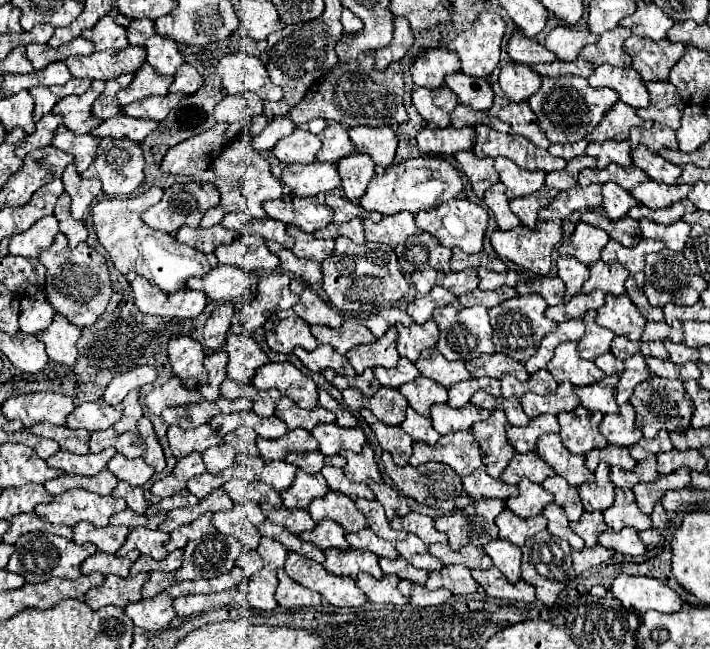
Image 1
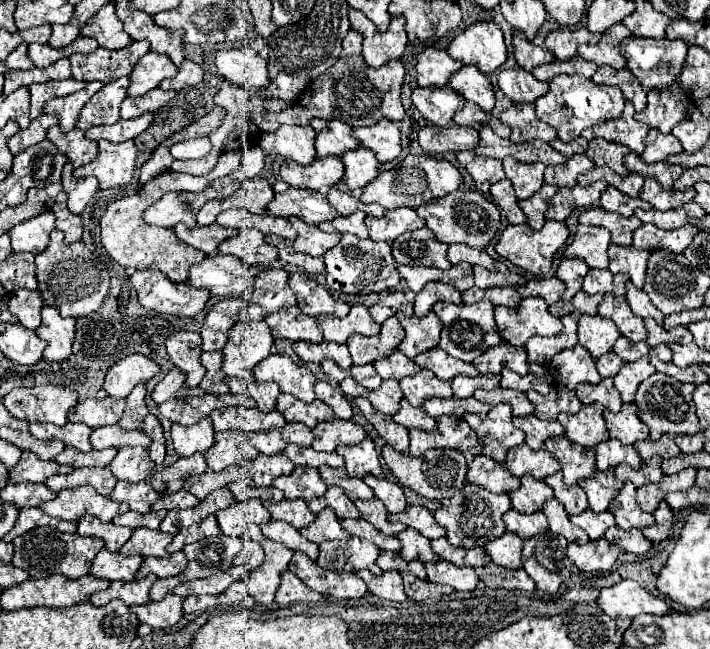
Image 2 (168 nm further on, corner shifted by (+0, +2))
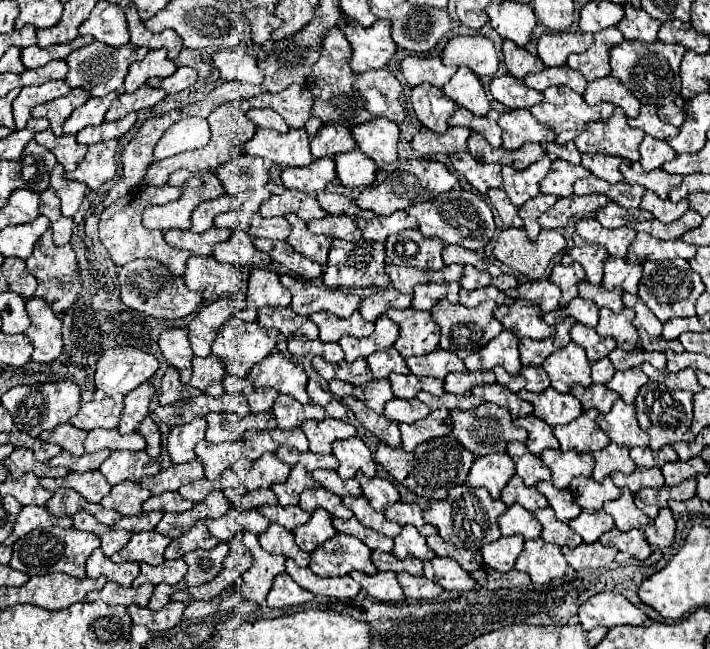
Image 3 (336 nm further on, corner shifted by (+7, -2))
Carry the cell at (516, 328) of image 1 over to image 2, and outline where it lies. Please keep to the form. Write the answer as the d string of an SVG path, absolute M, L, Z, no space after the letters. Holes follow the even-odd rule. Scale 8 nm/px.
M522 298L514 308L496 306L494 316L502 340L514 346L524 346L534 334L556 336L562 330L560 318L548 312L548 304L542 298Z

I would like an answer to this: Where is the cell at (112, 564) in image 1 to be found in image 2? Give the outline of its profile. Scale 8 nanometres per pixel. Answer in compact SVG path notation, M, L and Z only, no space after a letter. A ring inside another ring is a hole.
M102 548L94 558L90 574L96 578L130 582L134 580L136 570L142 566L142 560L144 558L140 556L122 556L120 552L110 552L108 548Z

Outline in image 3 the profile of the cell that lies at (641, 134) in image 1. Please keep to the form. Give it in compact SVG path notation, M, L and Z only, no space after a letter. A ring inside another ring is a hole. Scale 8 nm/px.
M645 136L643 142L639 144L639 152L641 152L641 166L645 172L653 168L661 168L665 162L675 158L675 150L667 146L665 140L649 138L649 136Z

